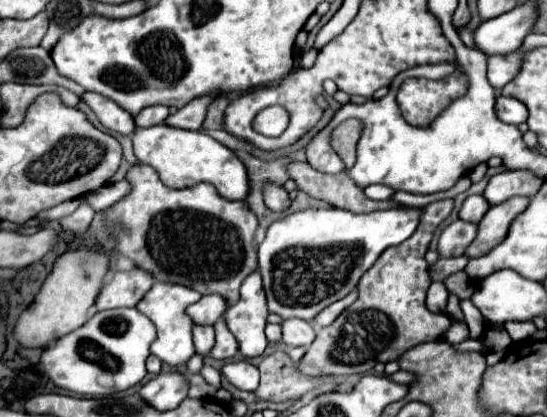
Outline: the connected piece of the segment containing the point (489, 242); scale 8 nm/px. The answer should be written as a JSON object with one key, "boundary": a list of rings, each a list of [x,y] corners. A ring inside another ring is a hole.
{"boundary":[[[513,197],[511,201],[505,201],[503,205],[493,205],[485,213],[485,217],[479,223],[477,237],[467,247],[467,257],[481,257],[487,251],[491,251],[499,241],[505,239],[507,229],[511,221],[529,205],[527,197]]]}

